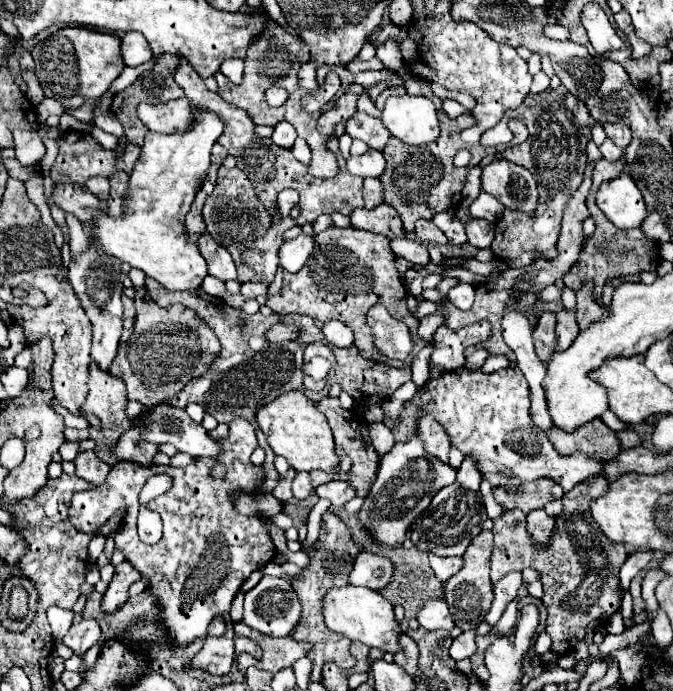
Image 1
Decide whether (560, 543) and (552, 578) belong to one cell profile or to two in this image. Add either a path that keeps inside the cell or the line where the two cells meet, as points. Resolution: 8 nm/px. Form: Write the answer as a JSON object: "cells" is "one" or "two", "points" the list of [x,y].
{"cells":"one","points":[[555,561]]}

